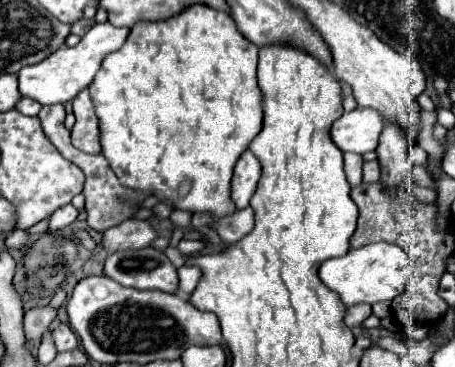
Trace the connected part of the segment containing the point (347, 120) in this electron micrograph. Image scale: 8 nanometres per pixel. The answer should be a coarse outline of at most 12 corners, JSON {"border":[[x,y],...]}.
{"border":[[357,107],[333,123],[343,153],[377,149],[383,117]]}

